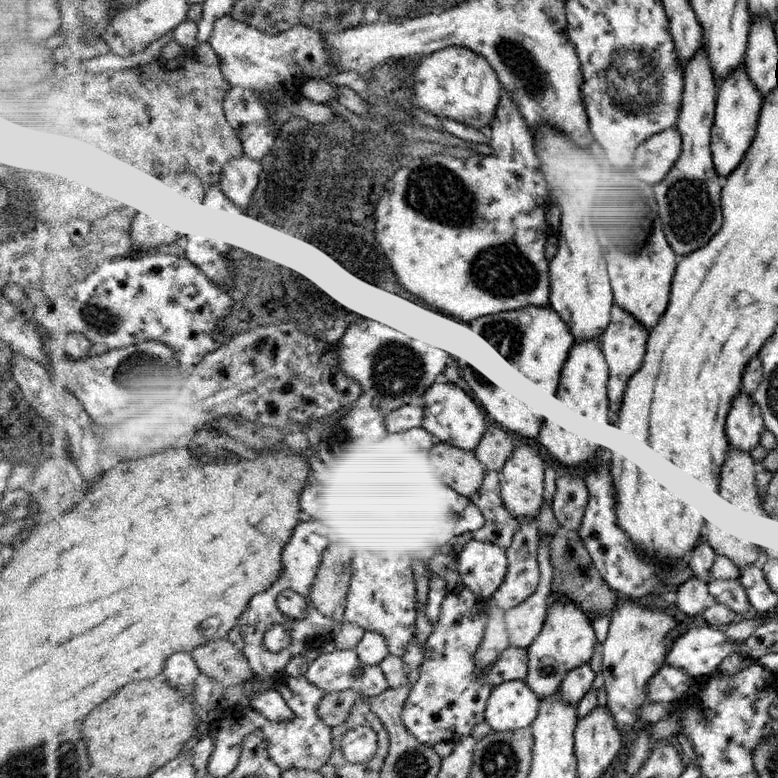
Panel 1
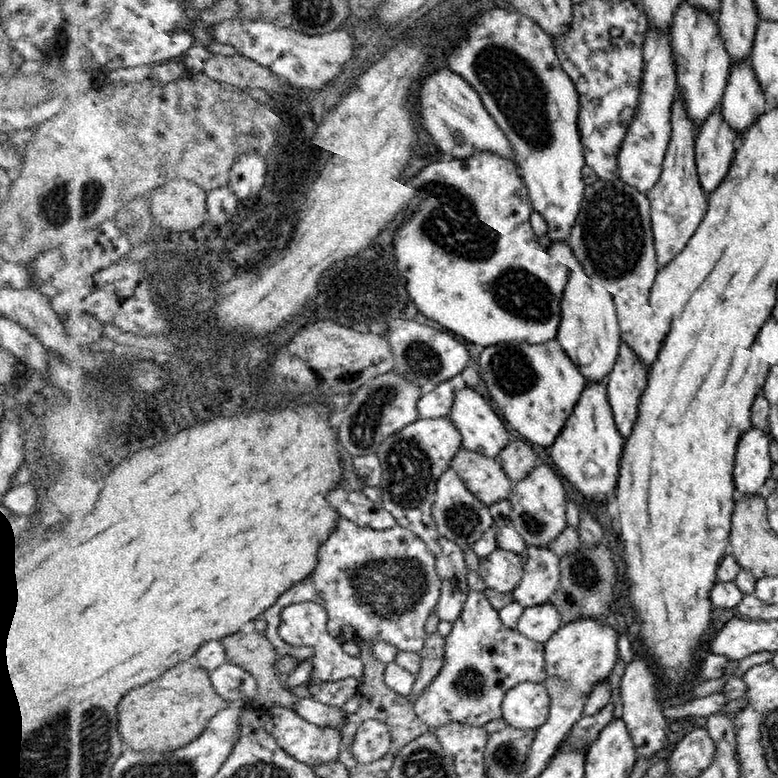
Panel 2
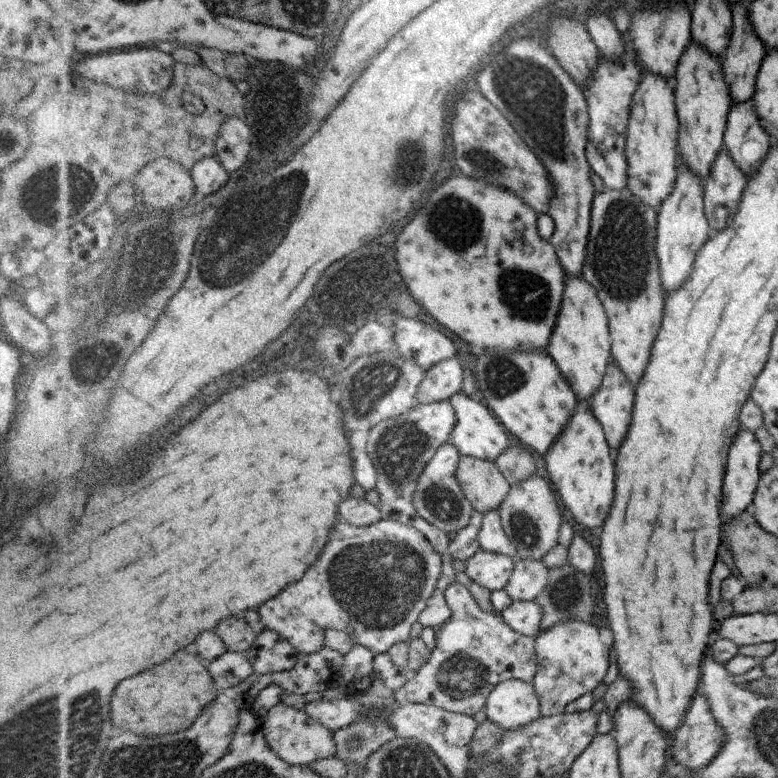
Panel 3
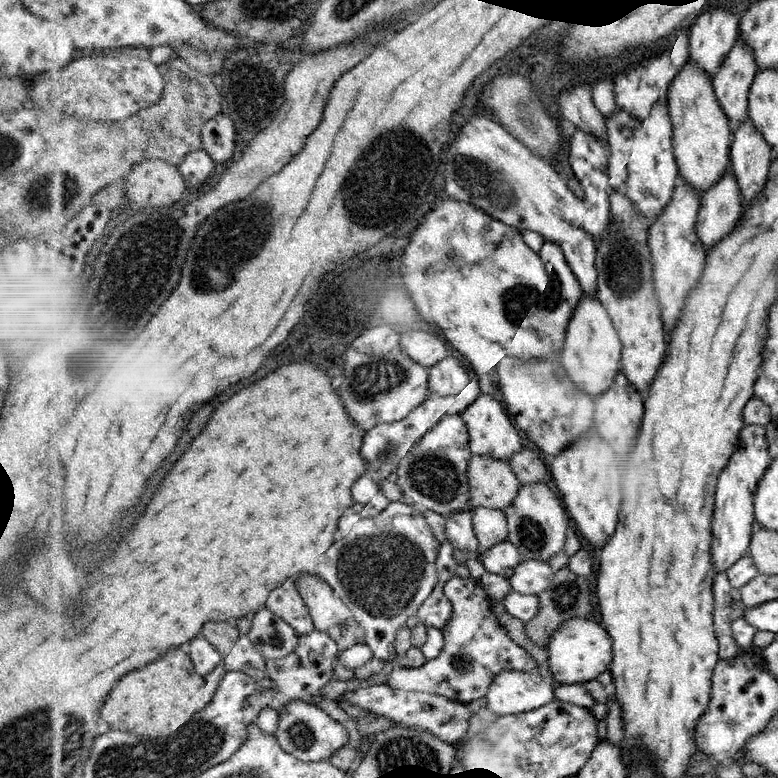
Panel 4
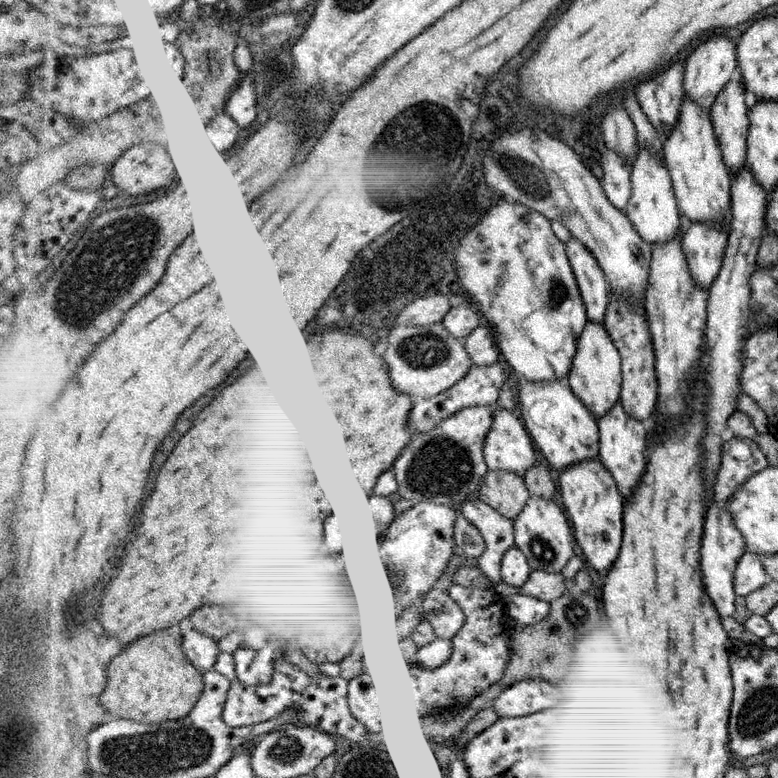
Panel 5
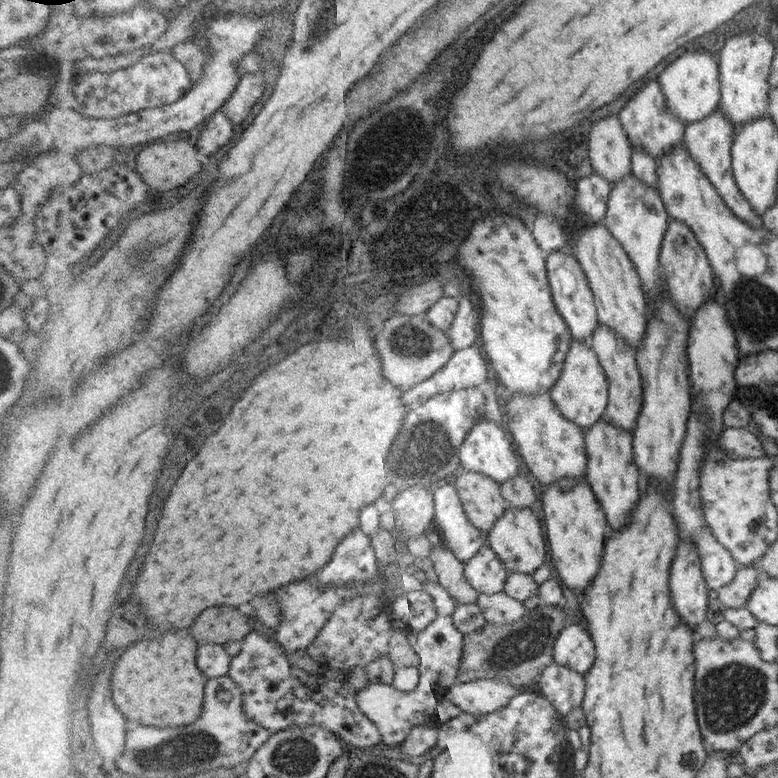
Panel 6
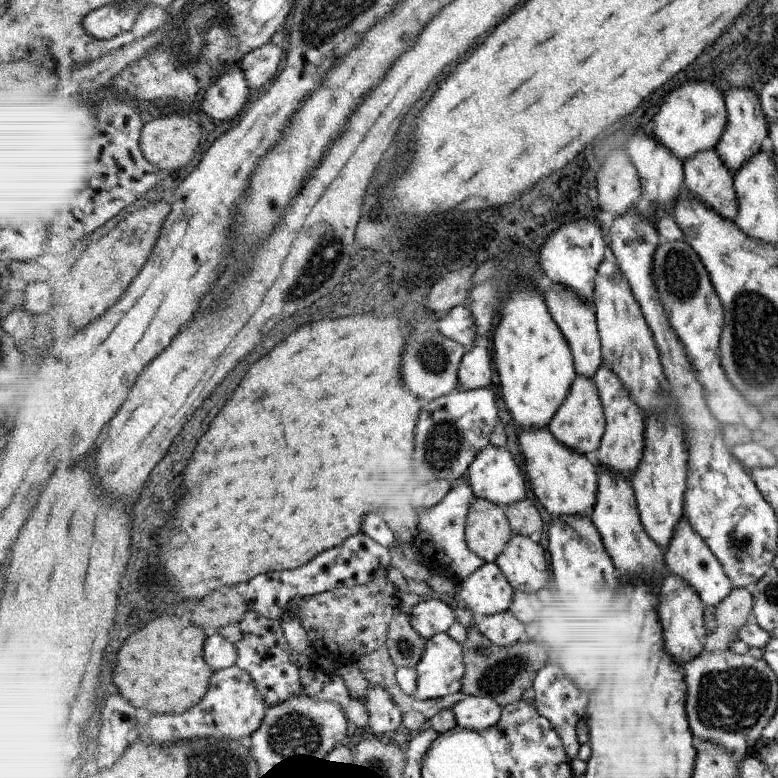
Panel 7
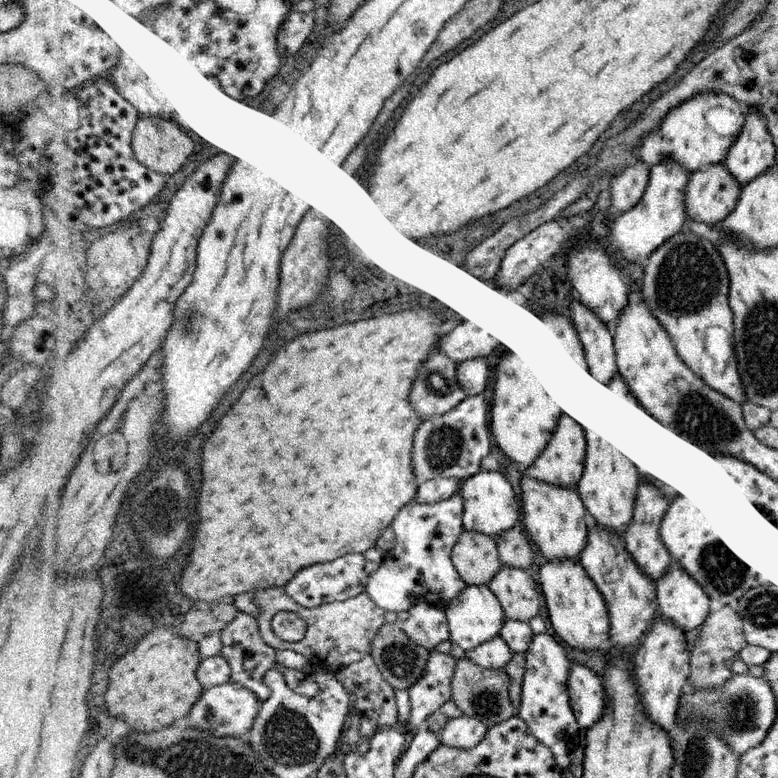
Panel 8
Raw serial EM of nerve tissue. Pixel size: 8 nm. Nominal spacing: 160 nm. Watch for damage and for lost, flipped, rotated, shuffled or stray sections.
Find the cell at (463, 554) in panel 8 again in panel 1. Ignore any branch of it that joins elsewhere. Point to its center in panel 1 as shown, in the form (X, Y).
(461, 470)

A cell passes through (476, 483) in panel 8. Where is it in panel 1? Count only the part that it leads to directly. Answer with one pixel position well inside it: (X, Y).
(451, 415)

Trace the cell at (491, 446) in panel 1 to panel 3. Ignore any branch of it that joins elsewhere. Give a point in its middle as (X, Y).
(516, 464)

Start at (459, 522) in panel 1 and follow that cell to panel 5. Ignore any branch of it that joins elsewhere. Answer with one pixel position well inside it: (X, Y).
(445, 466)

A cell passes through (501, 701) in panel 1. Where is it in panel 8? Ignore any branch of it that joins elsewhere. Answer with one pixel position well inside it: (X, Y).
(463, 733)

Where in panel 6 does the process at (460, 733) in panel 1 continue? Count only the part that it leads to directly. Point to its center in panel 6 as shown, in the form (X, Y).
(440, 647)

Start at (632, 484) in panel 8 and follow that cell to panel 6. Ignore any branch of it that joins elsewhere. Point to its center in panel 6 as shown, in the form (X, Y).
(619, 360)

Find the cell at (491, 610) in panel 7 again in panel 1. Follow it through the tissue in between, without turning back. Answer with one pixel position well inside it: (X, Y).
(482, 567)

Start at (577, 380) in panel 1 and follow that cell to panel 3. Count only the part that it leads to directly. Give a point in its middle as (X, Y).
(579, 463)

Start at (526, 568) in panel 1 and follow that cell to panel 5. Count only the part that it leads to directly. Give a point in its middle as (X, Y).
(546, 587)

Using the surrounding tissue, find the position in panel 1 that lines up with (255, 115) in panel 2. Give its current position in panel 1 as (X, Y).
(252, 91)

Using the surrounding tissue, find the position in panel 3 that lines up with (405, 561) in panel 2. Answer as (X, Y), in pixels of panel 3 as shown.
(393, 554)

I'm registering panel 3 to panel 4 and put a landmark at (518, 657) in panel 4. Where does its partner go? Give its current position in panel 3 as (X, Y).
(510, 668)

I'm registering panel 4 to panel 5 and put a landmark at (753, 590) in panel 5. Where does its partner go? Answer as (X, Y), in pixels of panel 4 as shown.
(748, 584)

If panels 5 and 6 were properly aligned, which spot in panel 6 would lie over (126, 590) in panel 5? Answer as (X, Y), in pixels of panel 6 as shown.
(134, 601)

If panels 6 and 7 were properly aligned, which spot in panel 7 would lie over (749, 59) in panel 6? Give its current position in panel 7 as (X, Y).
(751, 72)

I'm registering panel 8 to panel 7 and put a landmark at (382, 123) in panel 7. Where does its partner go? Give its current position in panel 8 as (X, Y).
(394, 108)

